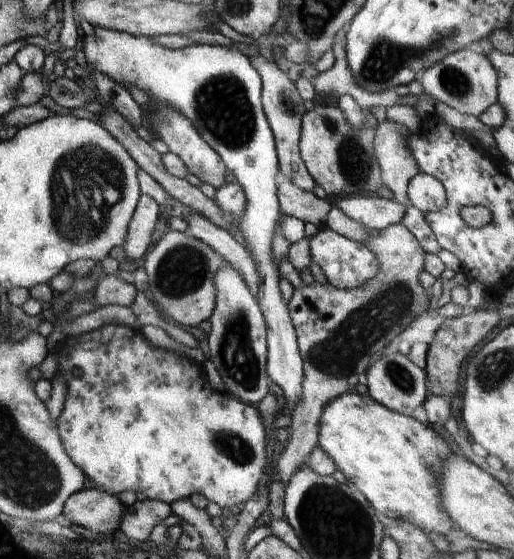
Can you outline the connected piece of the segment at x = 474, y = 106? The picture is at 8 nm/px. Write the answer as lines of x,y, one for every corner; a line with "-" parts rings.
468,47
448,54
432,68
420,70
415,80
422,85
424,94
432,96
436,102
444,103
461,114
480,117
484,110
498,103
498,74
494,66
490,64
487,56
476,54

